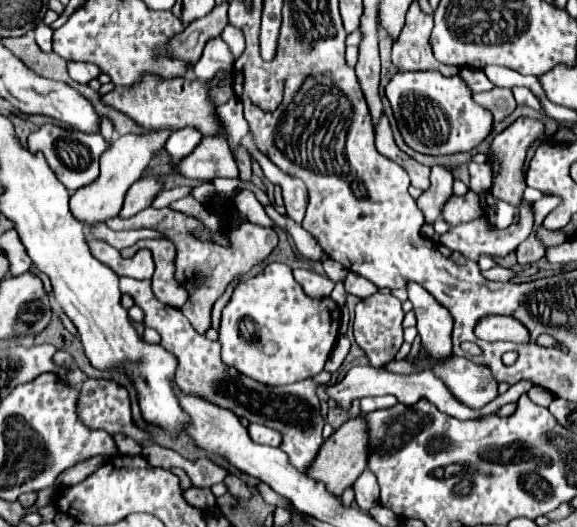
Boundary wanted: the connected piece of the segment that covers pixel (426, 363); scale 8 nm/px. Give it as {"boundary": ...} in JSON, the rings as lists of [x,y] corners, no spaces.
{"boundary":[[[408,283],[408,299],[410,303],[414,305],[414,315],[416,315],[416,329],[420,333],[420,339],[422,339],[422,349],[416,357],[416,361],[412,359],[408,360],[396,360],[386,364],[386,369],[392,371],[392,373],[402,373],[402,375],[410,375],[410,373],[420,373],[424,369],[432,369],[436,363],[442,363],[446,359],[450,359],[452,355],[452,315],[446,307],[442,307],[424,287],[420,287],[418,283]]]}

